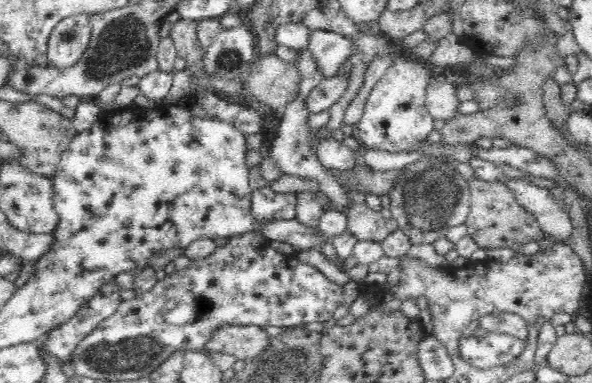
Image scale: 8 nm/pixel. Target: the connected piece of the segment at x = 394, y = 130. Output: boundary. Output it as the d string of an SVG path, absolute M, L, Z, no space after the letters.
M393 55L393 59L394 63L389 72L378 81L374 89L371 89L362 120L354 126L353 137L361 146L373 151L417 151L426 143L428 135L433 131L435 120L423 103L425 87L431 81L431 77L441 74L437 73L435 67L405 60L400 55Z

